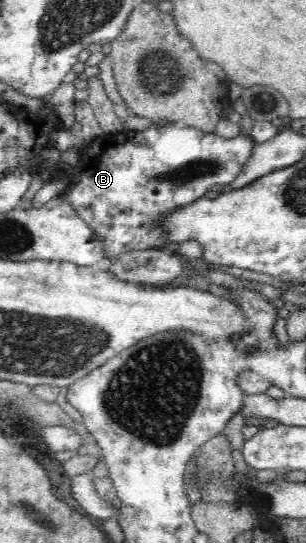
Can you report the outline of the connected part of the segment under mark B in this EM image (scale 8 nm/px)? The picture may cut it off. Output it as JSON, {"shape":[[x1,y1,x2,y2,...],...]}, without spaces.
{"shape":[[169,124,165,127,149,126,143,131,124,129,116,134,97,136,79,150,79,159,69,169,57,168,46,175,46,183,63,181,65,190,59,196,65,199,90,230,103,243,103,256,114,260,122,252,136,250,173,249,167,241,165,220,180,208,189,206,203,198,213,184,228,187,240,174,245,172,249,160,253,158,256,141,252,137,238,135,227,139,216,133,205,133,194,127]]}

